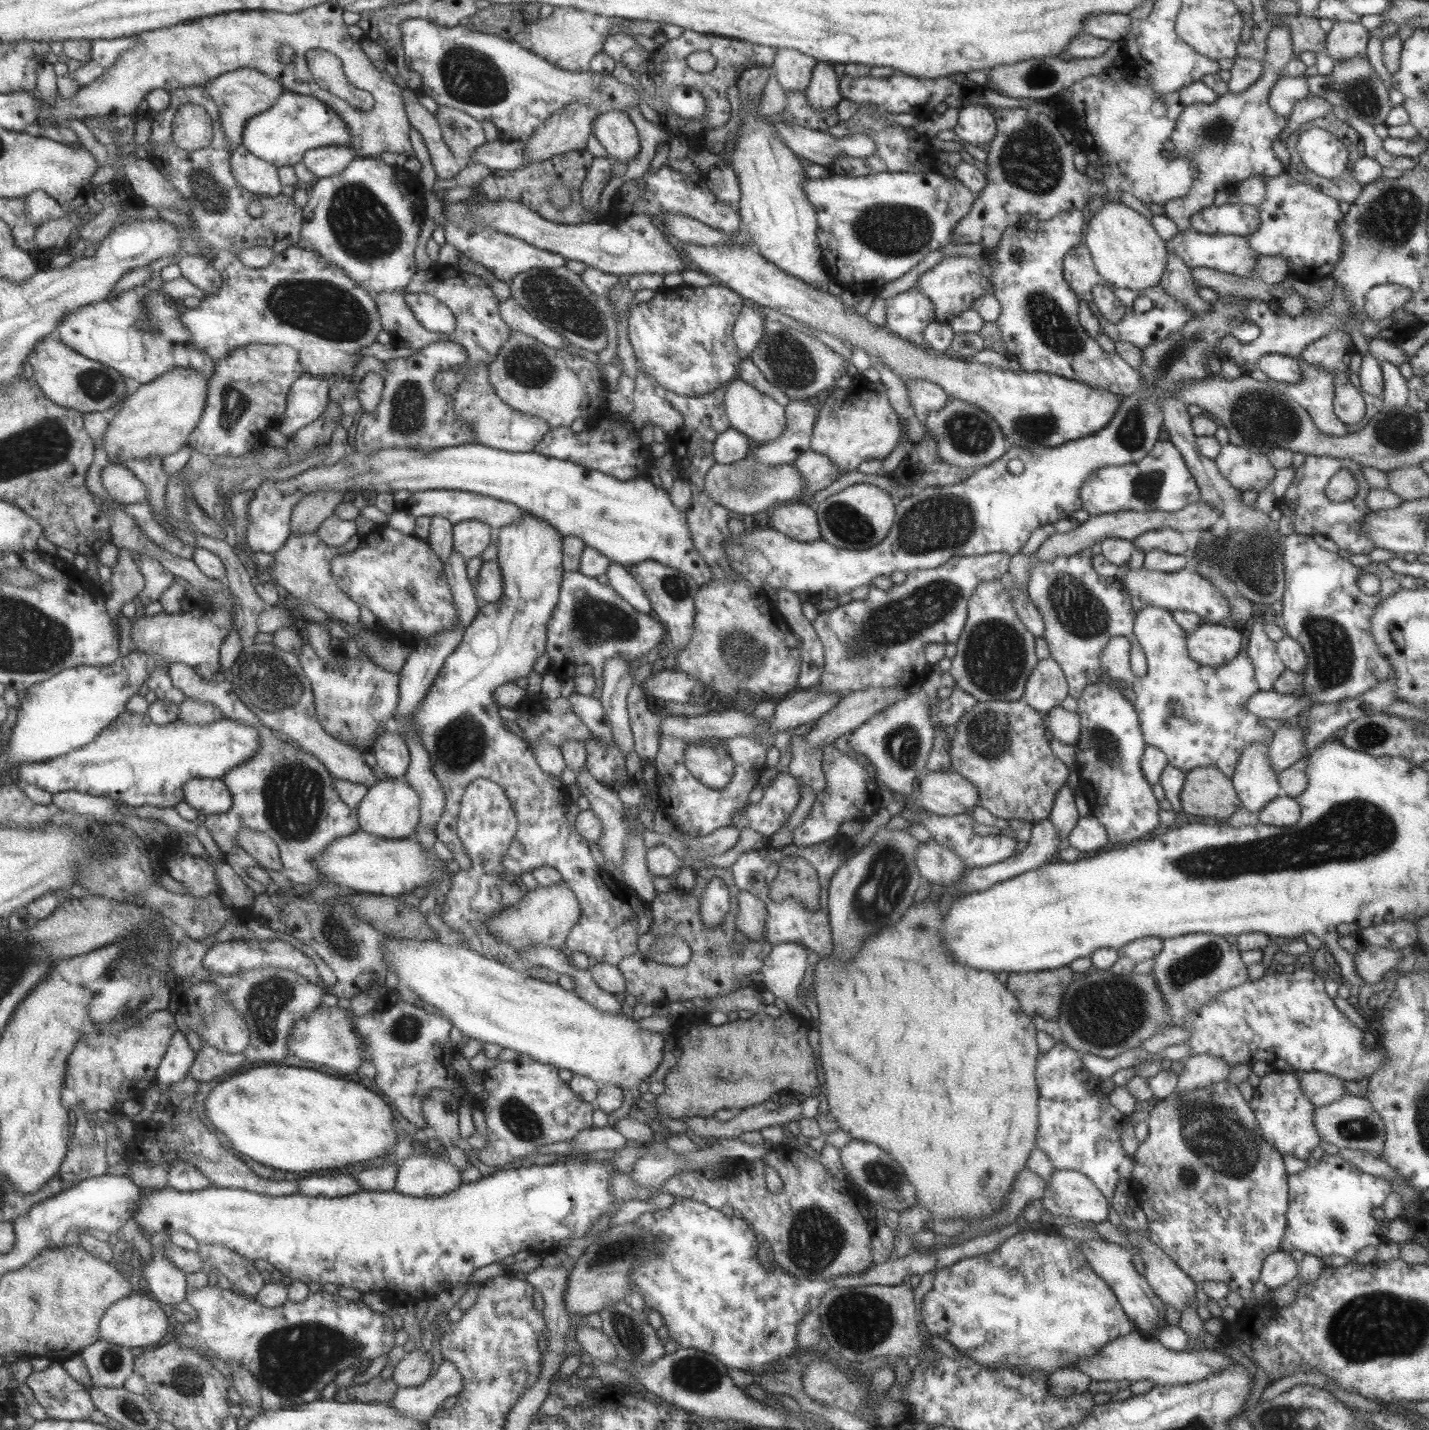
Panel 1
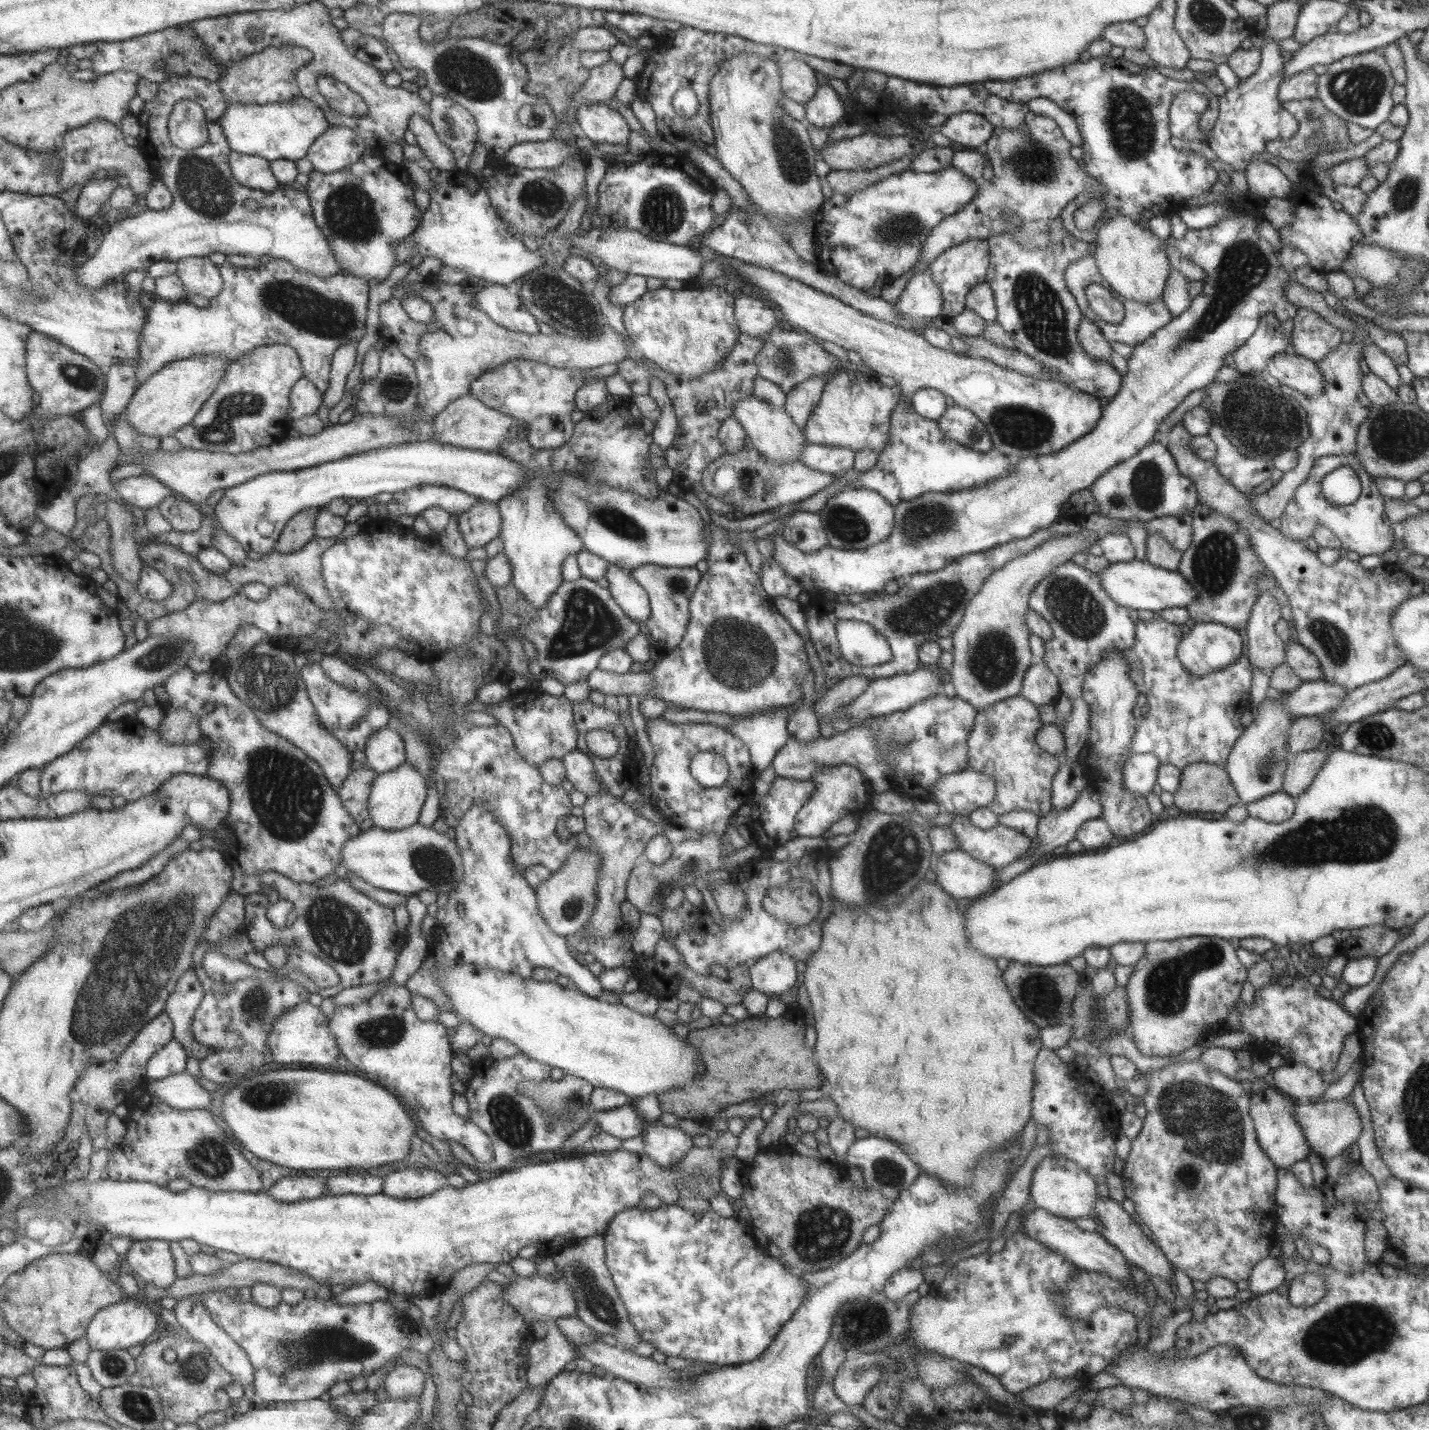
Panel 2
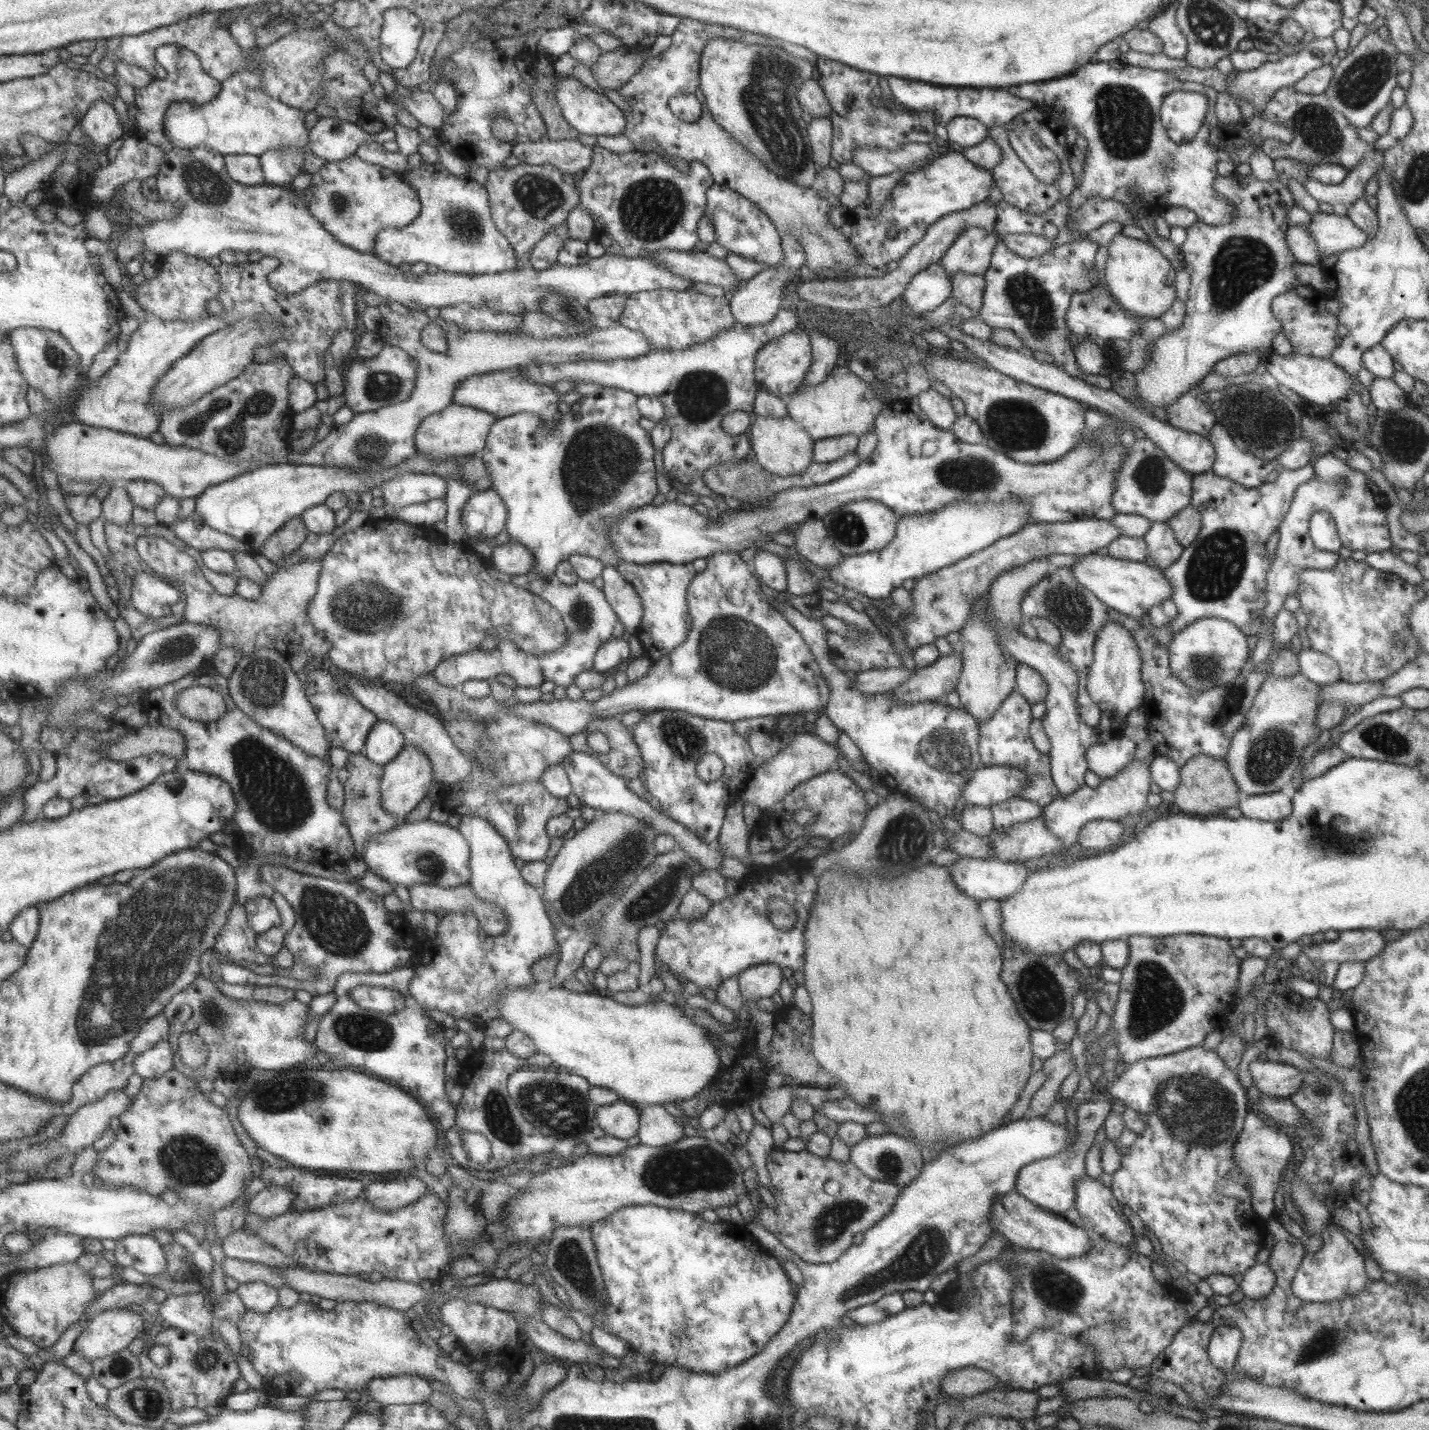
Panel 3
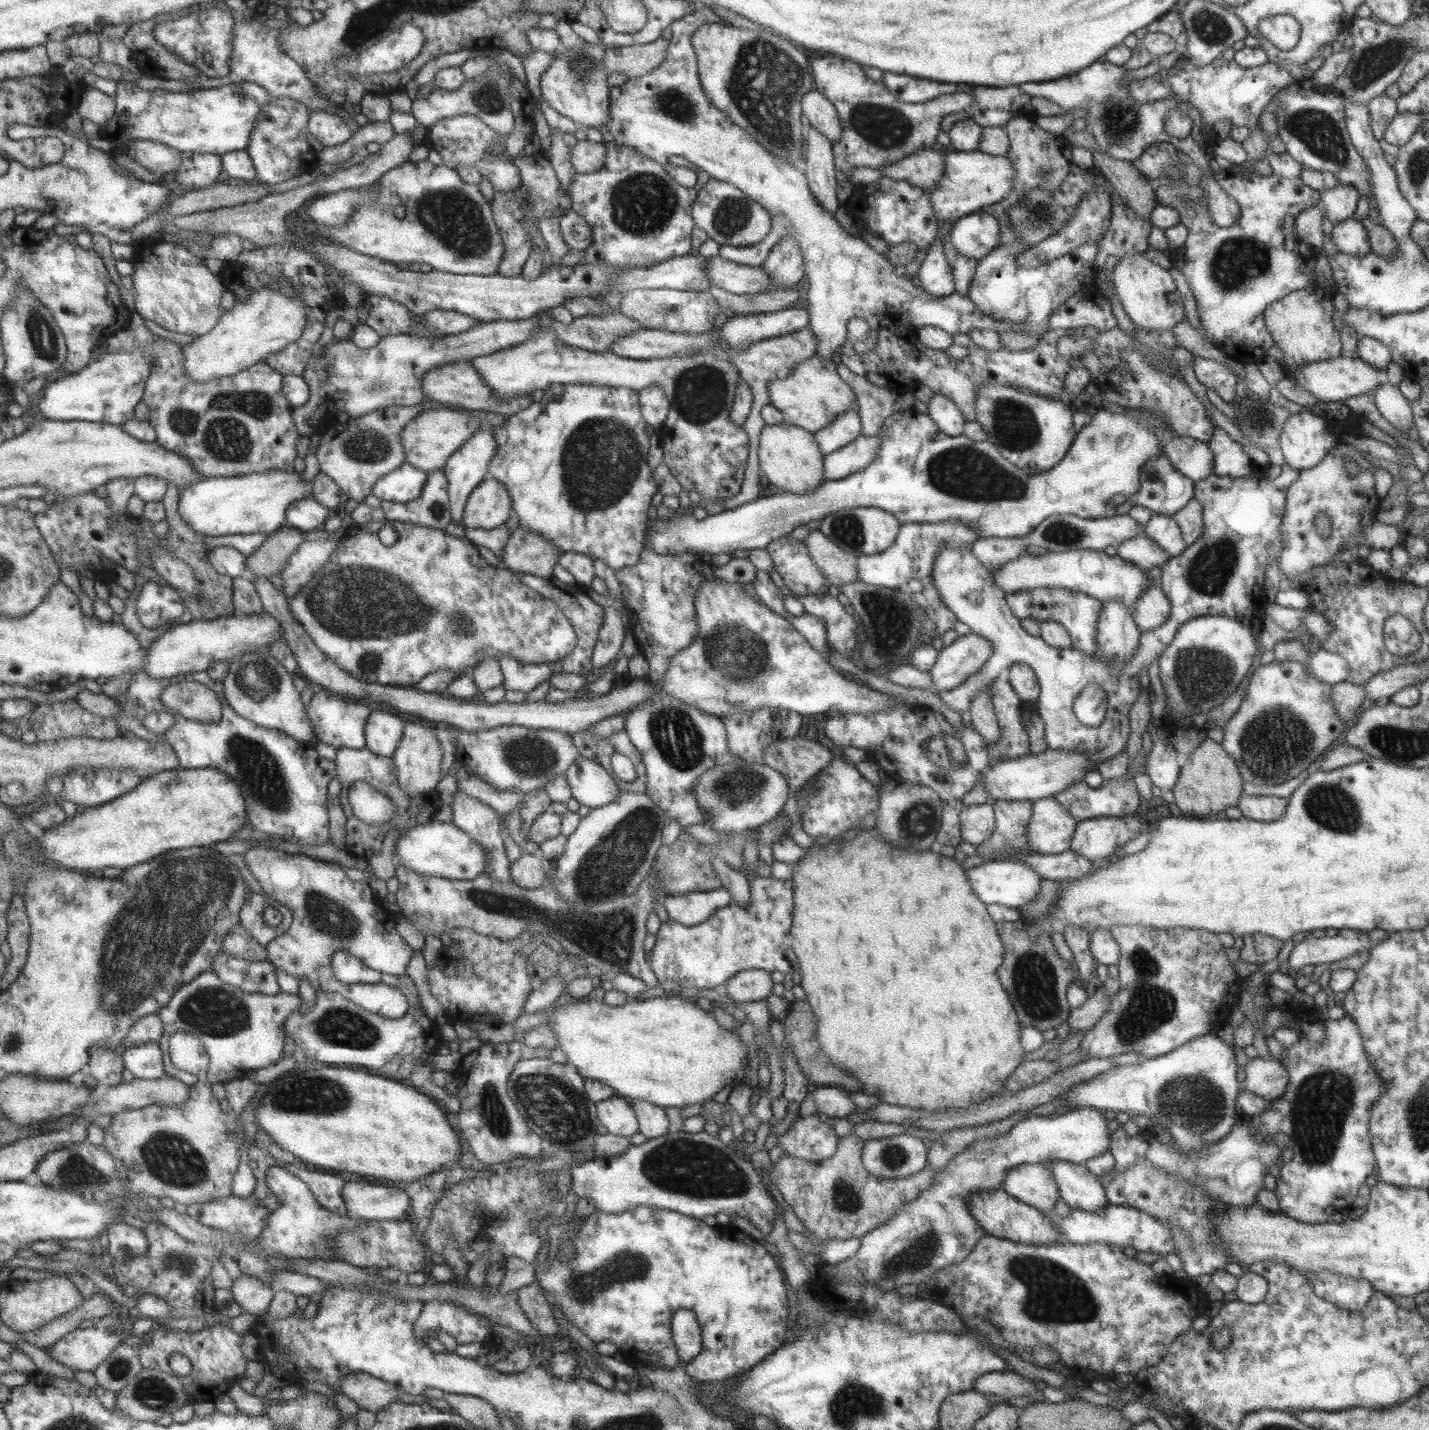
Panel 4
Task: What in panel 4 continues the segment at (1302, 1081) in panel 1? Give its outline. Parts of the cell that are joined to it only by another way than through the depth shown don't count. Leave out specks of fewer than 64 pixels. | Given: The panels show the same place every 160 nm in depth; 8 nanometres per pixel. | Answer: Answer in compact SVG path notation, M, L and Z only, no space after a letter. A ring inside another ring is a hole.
M1260 1057L1248 1059L1243 1068L1243 1088L1265 1100L1275 1100L1283 1094L1288 1083L1285 1067L1274 1058L1266 1060Z

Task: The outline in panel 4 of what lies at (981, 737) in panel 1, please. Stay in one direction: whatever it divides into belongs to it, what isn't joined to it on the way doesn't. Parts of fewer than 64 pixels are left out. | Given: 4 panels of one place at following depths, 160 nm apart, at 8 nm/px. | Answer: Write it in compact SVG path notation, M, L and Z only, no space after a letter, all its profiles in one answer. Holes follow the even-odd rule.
M1007 681L990 682L990 701L1000 728L998 742L987 746L990 760L1005 760L1029 755L1028 736L1021 724L1021 700Z

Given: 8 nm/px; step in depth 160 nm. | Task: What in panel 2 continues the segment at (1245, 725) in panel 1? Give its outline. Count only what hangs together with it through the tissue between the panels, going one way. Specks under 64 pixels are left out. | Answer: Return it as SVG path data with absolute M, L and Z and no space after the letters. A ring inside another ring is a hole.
M1155 612L1152 619L1141 619L1135 625L1135 642L1129 648L1119 649L1126 660L1129 679L1135 683L1138 692L1144 694L1149 705L1146 717L1143 717L1136 726L1130 746L1127 747L1128 754L1149 752L1157 757L1161 765L1172 764L1180 769L1185 765L1201 761L1224 768L1233 743L1244 729L1239 723L1239 718L1245 710L1253 706L1249 696L1253 665L1247 657L1240 656L1239 660L1221 671L1202 676L1191 675L1176 657L1176 648L1184 632L1184 627L1165 622L1158 616L1158 612Z

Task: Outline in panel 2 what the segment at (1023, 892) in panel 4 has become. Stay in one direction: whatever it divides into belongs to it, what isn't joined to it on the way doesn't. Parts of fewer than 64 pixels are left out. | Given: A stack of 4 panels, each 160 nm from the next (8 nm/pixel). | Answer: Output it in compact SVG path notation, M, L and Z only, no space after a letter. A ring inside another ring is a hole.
M957 848L939 854L935 864L935 882L941 886L945 894L949 894L953 899L977 899L985 894L989 894L995 889L995 871L993 867L975 860L966 852Z

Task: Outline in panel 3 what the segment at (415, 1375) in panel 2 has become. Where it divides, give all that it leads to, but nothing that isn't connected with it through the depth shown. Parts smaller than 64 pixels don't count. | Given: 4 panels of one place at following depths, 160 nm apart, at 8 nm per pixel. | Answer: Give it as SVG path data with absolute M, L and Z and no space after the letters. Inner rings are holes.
M410 1375L375 1378L365 1390L384 1407L423 1403L435 1397L429 1381Z

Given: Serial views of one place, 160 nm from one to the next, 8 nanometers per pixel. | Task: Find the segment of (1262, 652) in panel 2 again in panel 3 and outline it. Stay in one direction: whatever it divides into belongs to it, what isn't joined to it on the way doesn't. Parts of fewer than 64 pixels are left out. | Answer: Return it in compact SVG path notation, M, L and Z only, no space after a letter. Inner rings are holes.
M1325 454L1313 462L1313 477L1301 483L1294 490L1293 498L1285 516L1278 527L1279 541L1274 549L1274 558L1266 574L1266 603L1260 617L1260 632L1266 622L1275 616L1287 596L1298 588L1299 573L1304 568L1329 570L1337 556L1323 556L1321 550L1314 547L1308 534L1308 518L1317 511L1328 512L1334 520L1334 526L1341 546L1364 553L1390 550L1392 543L1387 529L1386 501L1381 490L1363 472L1347 466L1346 462ZM1336 480L1342 480L1344 487L1338 487Z

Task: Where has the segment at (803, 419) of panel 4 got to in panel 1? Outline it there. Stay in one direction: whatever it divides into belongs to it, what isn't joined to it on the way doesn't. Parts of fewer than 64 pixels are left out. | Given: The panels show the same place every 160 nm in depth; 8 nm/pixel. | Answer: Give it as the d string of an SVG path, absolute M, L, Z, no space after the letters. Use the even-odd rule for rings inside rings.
M857 373L857 378L851 378L851 384L848 388L834 386L817 400L818 409L809 445L815 454L827 457L833 466L837 466L839 476L857 470L861 462L887 458L902 437L899 417L887 400L883 383L879 380L869 386L867 379Z

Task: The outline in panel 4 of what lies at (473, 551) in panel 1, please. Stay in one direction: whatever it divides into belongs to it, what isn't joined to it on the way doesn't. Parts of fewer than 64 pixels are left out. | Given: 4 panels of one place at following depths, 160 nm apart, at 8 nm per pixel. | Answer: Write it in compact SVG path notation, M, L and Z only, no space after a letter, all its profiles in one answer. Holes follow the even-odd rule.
M486 476L467 497L462 526L490 530L501 526L511 514L511 497L501 482Z

